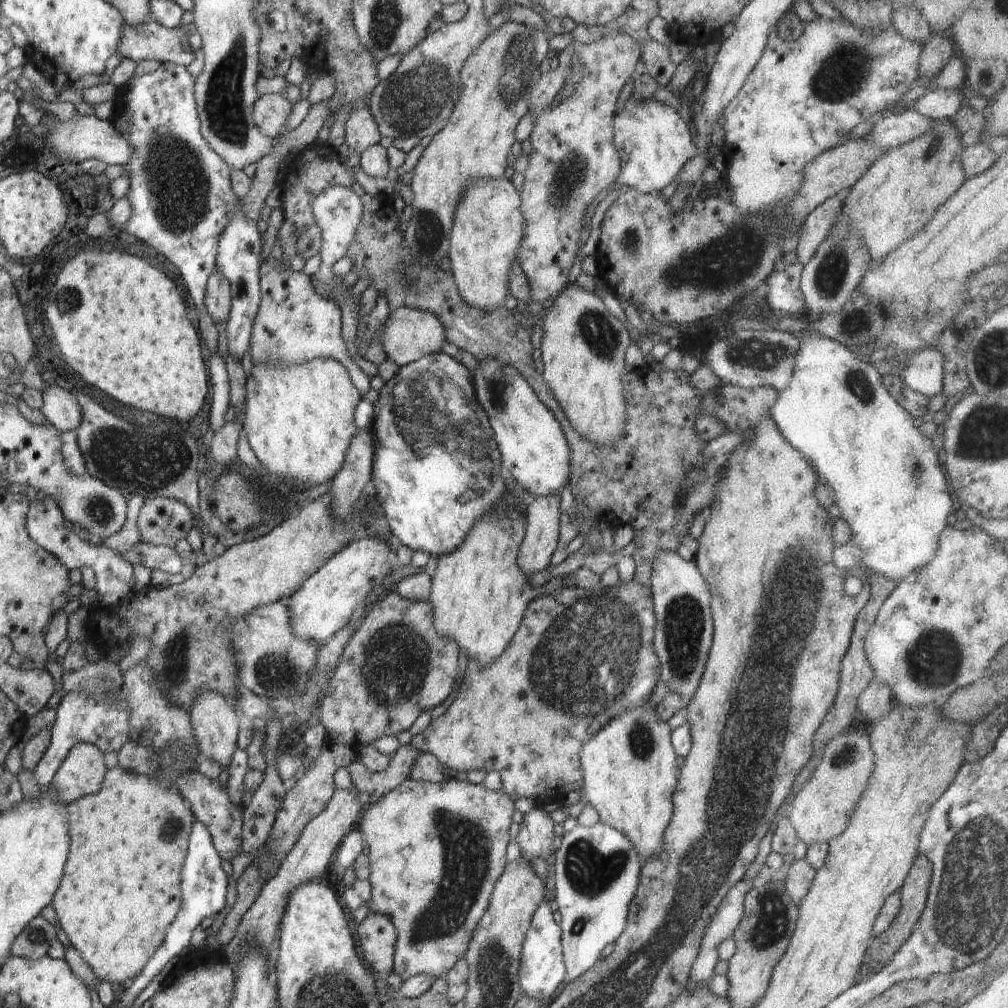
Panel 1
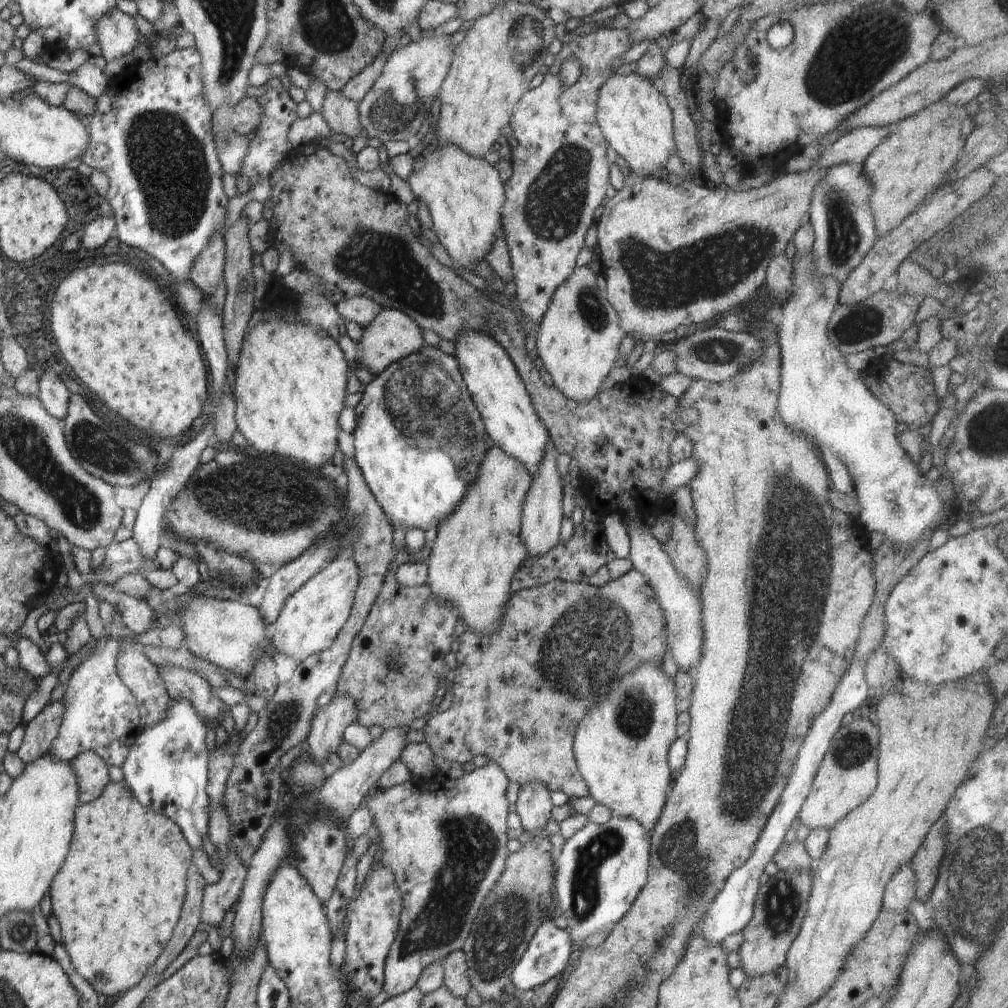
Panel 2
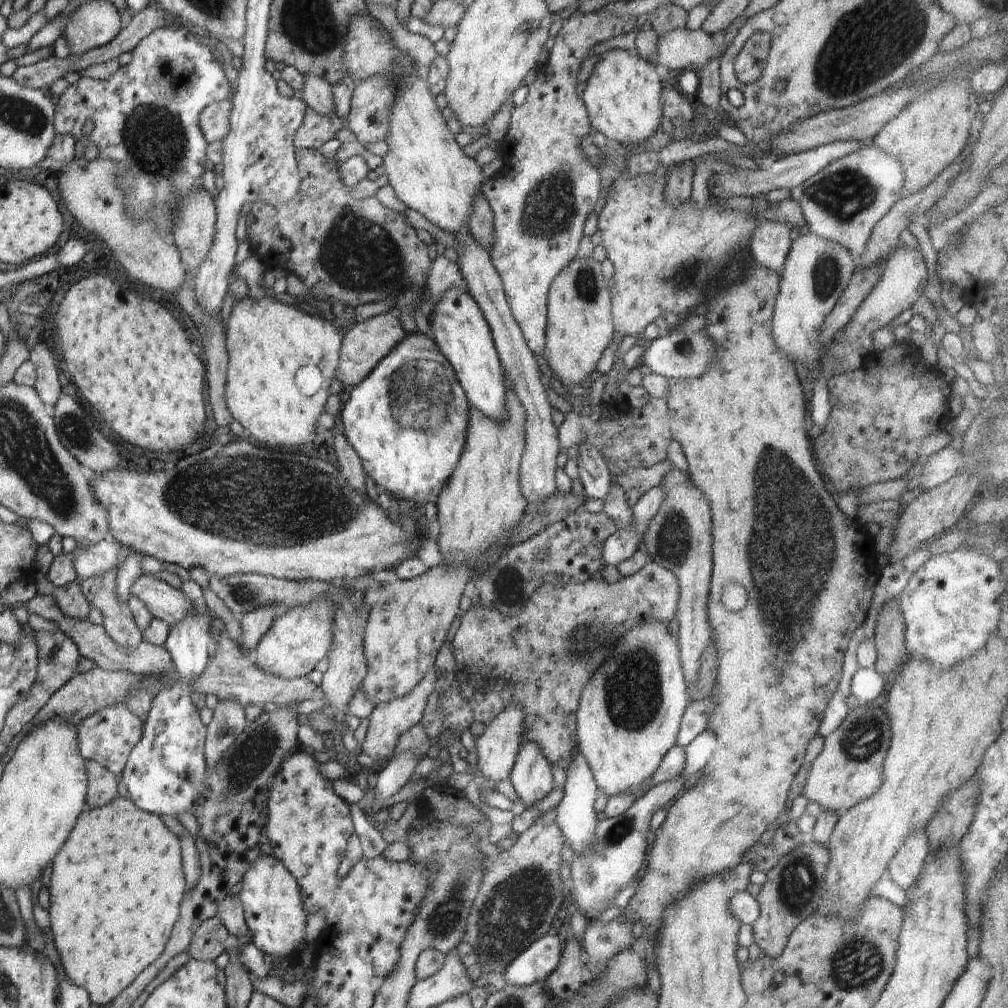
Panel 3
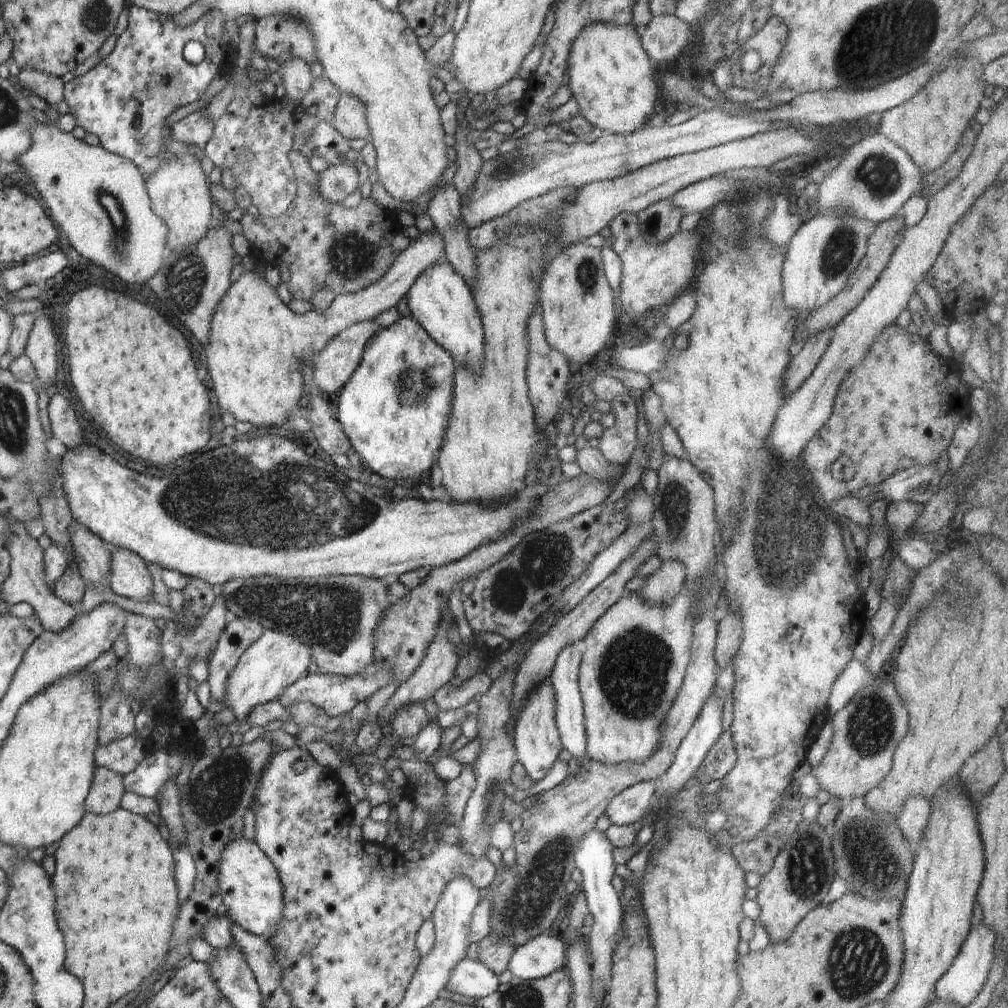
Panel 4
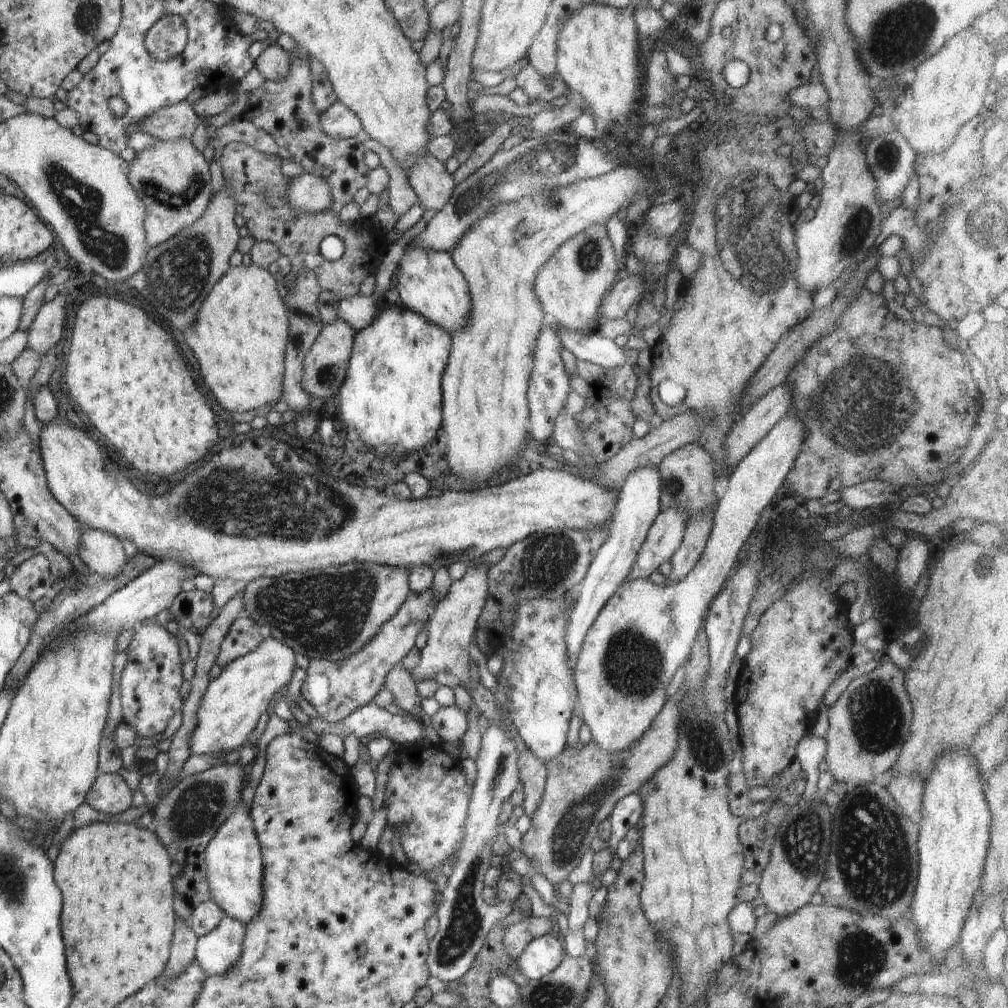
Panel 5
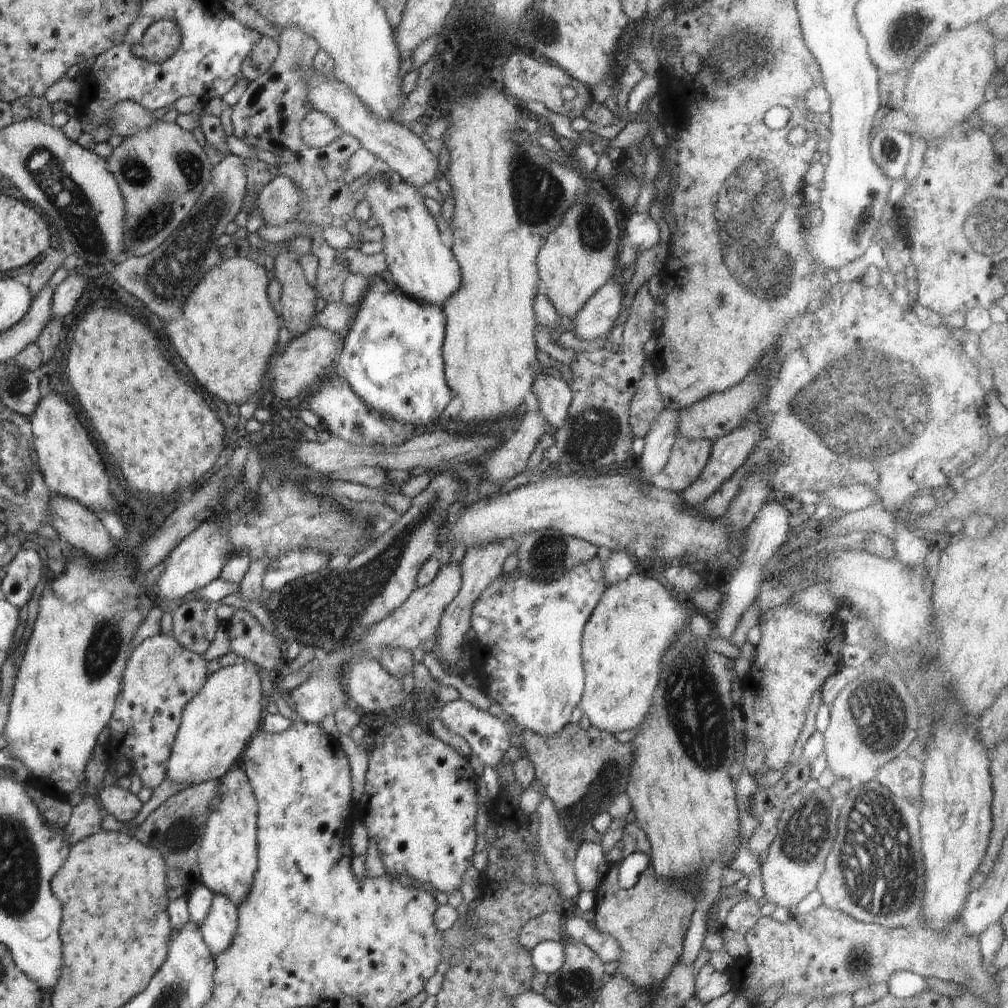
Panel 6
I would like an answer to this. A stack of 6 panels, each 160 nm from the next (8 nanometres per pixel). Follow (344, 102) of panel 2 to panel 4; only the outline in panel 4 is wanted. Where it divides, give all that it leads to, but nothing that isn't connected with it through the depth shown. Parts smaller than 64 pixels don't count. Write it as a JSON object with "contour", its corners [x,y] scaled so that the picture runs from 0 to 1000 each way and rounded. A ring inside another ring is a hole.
{"contour":[[[292,57],[279,63],[279,82],[283,93],[289,98],[299,100],[306,91],[312,77],[308,71],[307,63],[299,58]]]}

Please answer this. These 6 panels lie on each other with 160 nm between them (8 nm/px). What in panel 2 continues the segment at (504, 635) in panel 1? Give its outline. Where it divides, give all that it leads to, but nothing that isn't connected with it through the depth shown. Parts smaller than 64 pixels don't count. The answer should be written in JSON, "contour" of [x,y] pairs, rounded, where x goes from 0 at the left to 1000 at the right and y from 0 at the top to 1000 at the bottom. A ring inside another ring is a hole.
{"contour":[[[488,438],[473,475],[452,506],[434,520],[433,535],[426,542],[423,579],[441,600],[450,600],[456,613],[475,630],[493,626],[501,608],[501,597],[507,590],[509,569],[523,551],[516,532],[517,506],[527,473],[515,456]]]}

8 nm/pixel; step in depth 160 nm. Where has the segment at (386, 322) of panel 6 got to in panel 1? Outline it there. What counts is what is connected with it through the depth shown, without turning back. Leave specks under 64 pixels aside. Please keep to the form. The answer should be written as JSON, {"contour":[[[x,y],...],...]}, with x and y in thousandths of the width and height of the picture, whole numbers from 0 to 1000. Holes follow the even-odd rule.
{"contour":[[[435,348],[433,351],[420,353],[407,361],[395,364],[394,370],[383,378],[376,387],[375,397],[370,400],[370,404],[373,409],[369,423],[371,444],[368,452],[368,478],[372,482],[373,495],[380,502],[380,509],[385,517],[386,525],[395,535],[395,539],[401,540],[411,547],[421,546],[421,548],[434,553],[443,551],[443,548],[449,547],[456,539],[459,539],[461,532],[465,531],[469,520],[473,519],[474,515],[481,515],[484,511],[489,511],[498,499],[504,499],[505,484],[497,471],[497,448],[490,428],[487,426],[485,415],[478,402],[473,398],[469,371],[450,354]]]}

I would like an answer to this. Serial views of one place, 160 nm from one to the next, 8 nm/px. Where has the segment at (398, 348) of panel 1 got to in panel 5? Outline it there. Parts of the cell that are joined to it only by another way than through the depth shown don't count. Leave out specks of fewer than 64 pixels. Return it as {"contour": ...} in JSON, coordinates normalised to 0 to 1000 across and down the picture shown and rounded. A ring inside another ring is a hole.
{"contour":[[[337,315],[331,317],[329,321],[320,322],[319,329],[304,350],[300,362],[300,383],[308,394],[326,396],[339,383],[352,331],[352,327]]]}

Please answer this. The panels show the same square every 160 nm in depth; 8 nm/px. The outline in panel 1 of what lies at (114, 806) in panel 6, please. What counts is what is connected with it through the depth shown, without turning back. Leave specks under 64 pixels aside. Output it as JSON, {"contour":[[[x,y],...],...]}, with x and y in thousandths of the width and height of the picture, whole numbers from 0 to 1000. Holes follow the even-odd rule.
{"contour":[[[77,737],[66,746],[62,760],[54,768],[48,780],[52,781],[57,786],[57,791],[66,799],[82,790],[97,788],[102,781],[103,768],[106,766],[99,743],[91,737]]]}

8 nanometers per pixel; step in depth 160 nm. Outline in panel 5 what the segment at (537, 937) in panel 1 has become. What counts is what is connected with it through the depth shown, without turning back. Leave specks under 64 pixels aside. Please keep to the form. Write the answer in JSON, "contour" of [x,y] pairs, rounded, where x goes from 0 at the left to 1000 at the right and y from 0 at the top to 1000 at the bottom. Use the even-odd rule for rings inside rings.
{"contour":[[[552,925],[528,933],[513,952],[514,963],[525,972],[538,970],[558,954],[561,942],[559,938]]]}

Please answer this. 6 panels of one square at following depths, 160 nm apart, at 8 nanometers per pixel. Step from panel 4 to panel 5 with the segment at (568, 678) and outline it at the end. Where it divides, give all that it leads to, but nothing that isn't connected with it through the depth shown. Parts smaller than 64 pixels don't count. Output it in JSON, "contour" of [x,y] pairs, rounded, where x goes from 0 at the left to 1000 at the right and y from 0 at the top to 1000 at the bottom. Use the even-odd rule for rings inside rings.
{"contour":[[[642,462],[627,467],[619,474],[619,478],[614,484],[614,493],[610,500],[608,515],[603,520],[604,529],[600,539],[591,547],[580,572],[570,585],[570,598],[561,629],[563,648],[567,661],[570,660],[579,632],[591,615],[593,608],[626,568],[627,561],[645,522],[647,522],[647,517],[656,507],[656,482],[656,472],[652,463]]]}

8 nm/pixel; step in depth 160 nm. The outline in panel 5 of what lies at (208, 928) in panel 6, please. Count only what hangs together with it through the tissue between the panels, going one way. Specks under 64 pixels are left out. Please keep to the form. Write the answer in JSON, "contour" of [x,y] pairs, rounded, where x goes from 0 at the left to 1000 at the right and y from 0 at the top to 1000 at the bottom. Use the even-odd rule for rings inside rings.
{"contour":[[[224,906],[220,913],[201,930],[195,930],[193,950],[207,968],[216,968],[229,961],[229,958],[238,950],[240,936],[243,930],[243,919]]]}

